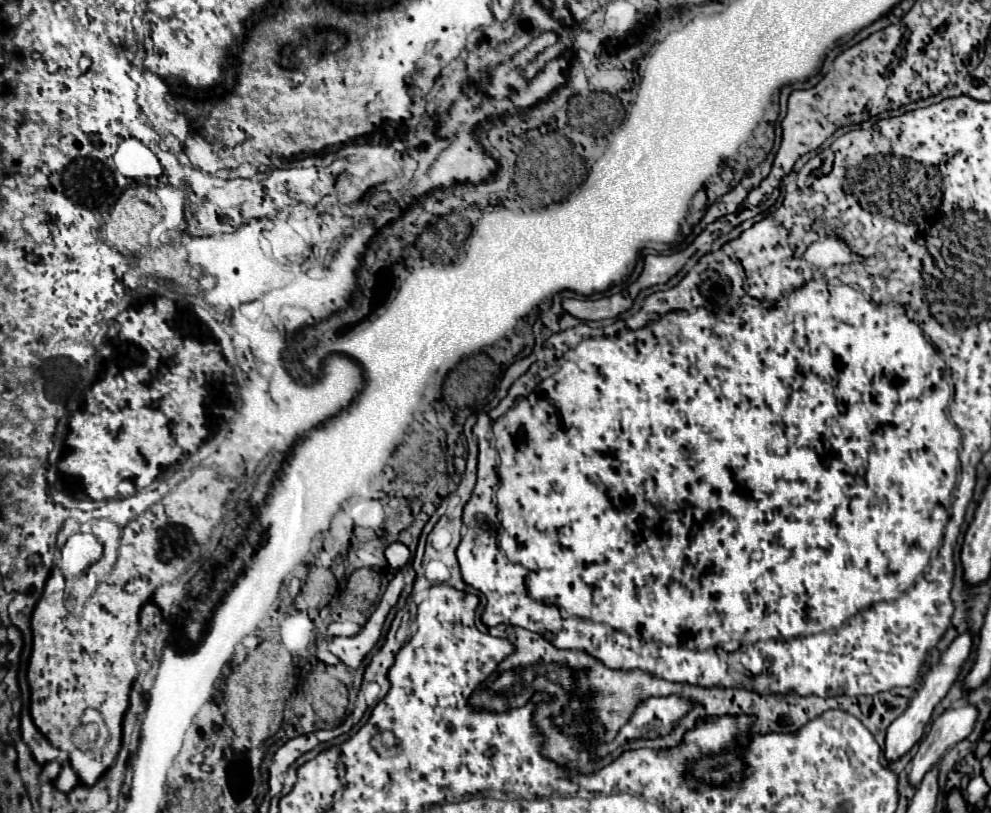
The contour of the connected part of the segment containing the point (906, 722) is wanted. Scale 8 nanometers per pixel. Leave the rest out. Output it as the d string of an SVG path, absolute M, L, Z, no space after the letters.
M965 632L965 634L961 634L959 638L955 638L955 640L951 642L951 646L947 648L947 652L943 652L943 656L939 658L939 662L937 662L935 666L931 666L931 670L929 670L927 676L925 676L923 686L921 686L921 688L917 690L917 694L911 698L909 708L893 722L893 724L889 726L889 730L887 730L885 758L887 758L889 762L895 762L895 760L903 758L903 756L923 738L925 726L927 726L927 722L931 720L931 714L933 714L935 706L945 698L947 690L949 690L951 684L955 682L955 678L957 678L957 674L959 674L963 662L965 662L967 656L969 656L969 650L971 650L971 636Z

